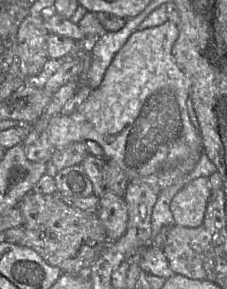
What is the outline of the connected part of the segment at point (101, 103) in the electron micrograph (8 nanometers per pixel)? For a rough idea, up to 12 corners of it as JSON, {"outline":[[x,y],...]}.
{"outline":[[135,31],[100,86],[48,126],[95,141],[129,182],[203,151],[172,55]]}

